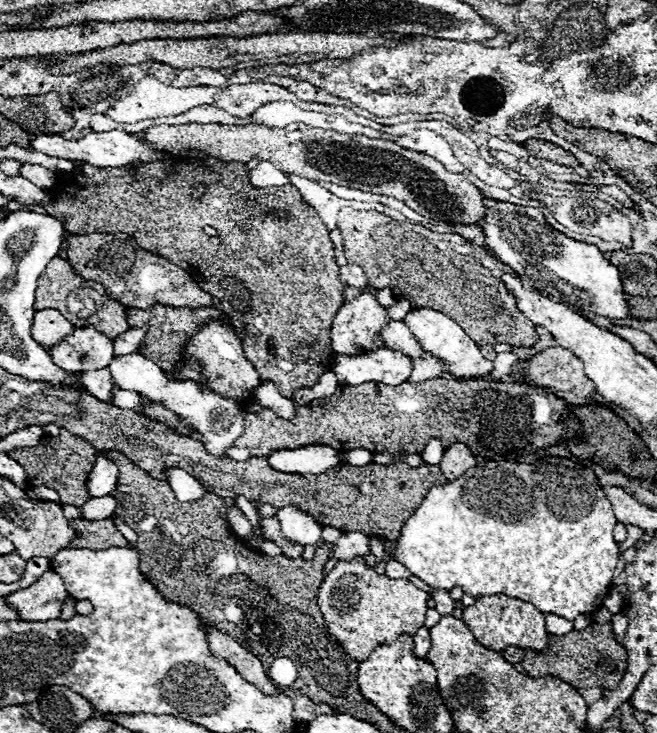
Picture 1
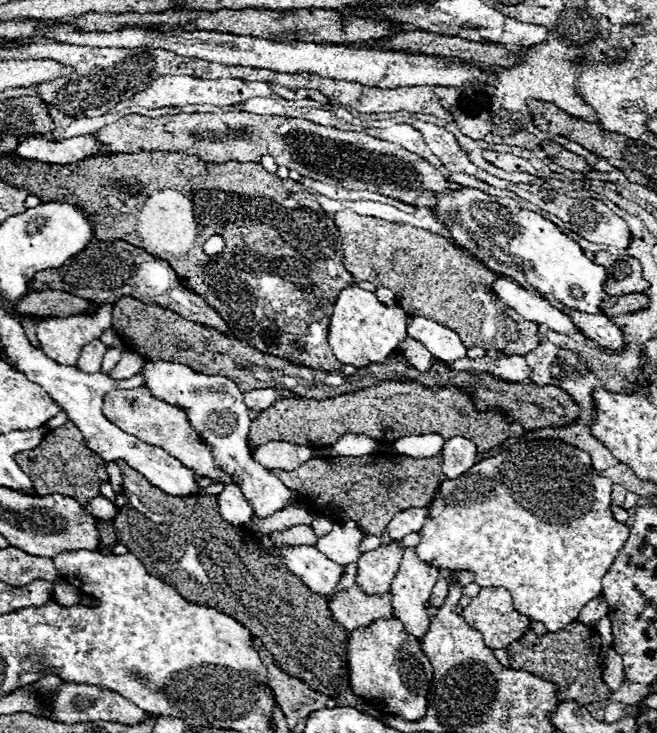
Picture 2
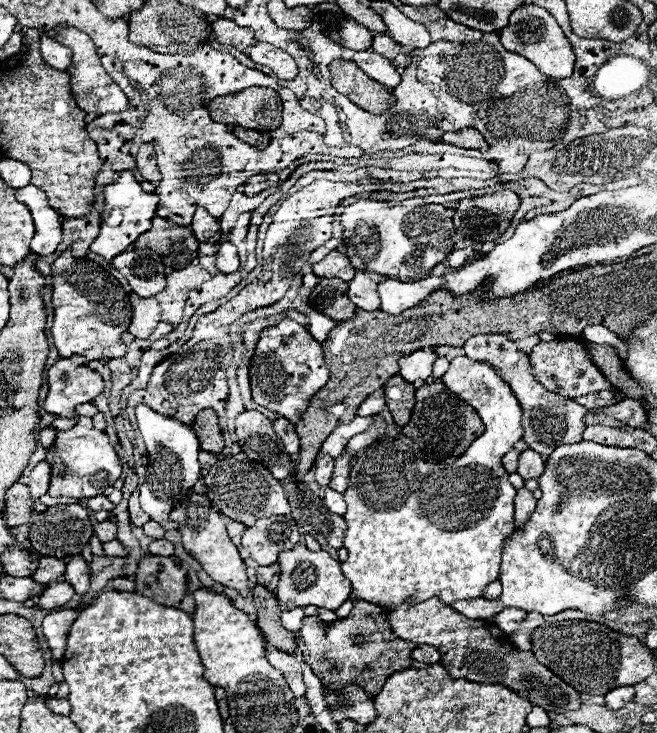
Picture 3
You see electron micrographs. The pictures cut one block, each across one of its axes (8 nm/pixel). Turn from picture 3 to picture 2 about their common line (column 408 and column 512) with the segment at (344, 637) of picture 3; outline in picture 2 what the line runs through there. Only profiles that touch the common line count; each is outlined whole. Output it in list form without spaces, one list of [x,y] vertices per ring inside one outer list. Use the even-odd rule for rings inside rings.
[[[580,622],[560,630],[548,632],[544,636],[536,636],[532,630],[526,632],[524,638],[512,642],[506,652],[510,656],[510,666],[514,670],[524,670],[534,676],[542,676],[558,686],[558,698],[562,702],[578,702],[590,704],[596,700],[606,700],[610,696],[610,688],[602,680],[602,662],[600,662],[602,638],[594,626],[584,626]]]

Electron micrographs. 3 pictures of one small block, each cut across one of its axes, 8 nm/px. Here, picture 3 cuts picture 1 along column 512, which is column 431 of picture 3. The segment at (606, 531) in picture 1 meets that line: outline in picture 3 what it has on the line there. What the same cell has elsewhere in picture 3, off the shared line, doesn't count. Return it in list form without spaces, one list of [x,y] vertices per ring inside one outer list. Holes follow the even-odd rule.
[[[458,356],[450,362],[450,370],[442,382],[458,394],[466,404],[476,408],[486,430],[454,464],[430,464],[416,460],[414,454],[402,450],[402,440],[384,438],[364,450],[352,470],[350,486],[344,492],[348,512],[344,514],[348,530],[348,558],[342,562],[342,574],[350,580],[354,600],[364,600],[376,606],[400,606],[406,600],[412,604],[438,596],[444,604],[458,600],[482,598],[482,590],[498,580],[502,564],[504,540],[514,532],[514,496],[516,488],[508,482],[508,472],[502,468],[502,456],[522,438],[522,410],[508,382],[500,378],[488,362],[474,362]]]

